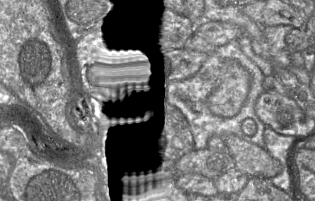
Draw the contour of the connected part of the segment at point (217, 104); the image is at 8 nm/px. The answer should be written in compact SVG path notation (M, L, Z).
M225 60L219 84L208 96L207 106L217 116L234 117L244 105L249 89L248 71L235 60Z

